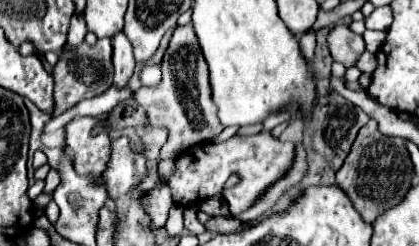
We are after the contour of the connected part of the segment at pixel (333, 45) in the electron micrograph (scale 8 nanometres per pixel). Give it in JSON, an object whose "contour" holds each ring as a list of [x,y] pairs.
{"contour":[[[347,25],[333,27],[327,37],[327,45],[329,45],[329,53],[331,53],[333,61],[343,63],[345,67],[355,65],[355,61],[365,51],[363,37],[355,35]]]}

